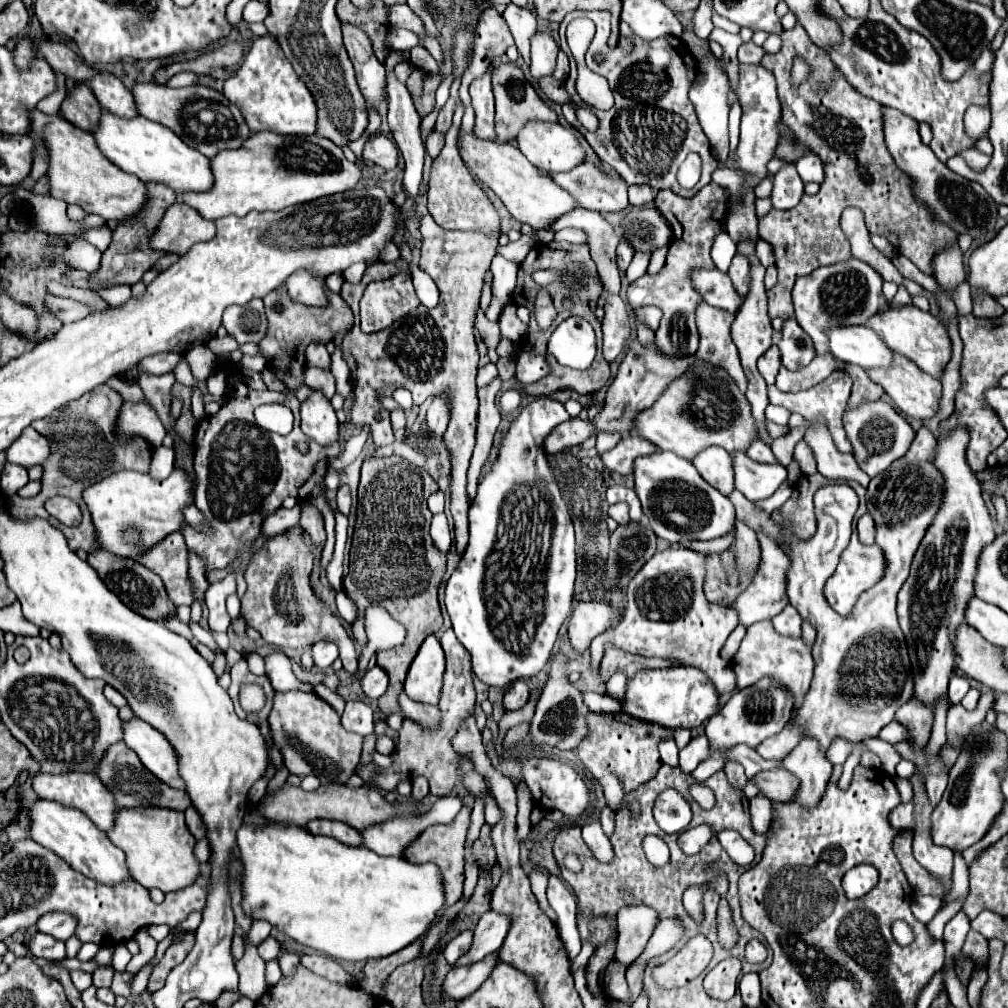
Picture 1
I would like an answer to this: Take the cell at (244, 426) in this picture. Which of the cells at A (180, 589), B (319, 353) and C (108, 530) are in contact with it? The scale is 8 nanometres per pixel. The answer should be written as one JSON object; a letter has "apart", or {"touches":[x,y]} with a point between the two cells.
{"A":{"touches":[184,540]},"B":"apart","C":{"touches":[193,494]}}

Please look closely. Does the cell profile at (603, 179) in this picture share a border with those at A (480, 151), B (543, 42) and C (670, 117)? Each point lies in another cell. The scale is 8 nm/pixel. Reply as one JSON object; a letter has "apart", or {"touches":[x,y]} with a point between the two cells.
{"A":{"touches":[562,188]},"B":"apart","C":{"touches":[622,179]}}

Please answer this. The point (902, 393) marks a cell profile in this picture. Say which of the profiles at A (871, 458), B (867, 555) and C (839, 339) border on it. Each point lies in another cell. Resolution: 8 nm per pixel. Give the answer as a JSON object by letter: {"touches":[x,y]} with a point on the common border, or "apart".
{"A":{"touches":[897,409]},"B":"apart","C":{"touches":[882,366]}}

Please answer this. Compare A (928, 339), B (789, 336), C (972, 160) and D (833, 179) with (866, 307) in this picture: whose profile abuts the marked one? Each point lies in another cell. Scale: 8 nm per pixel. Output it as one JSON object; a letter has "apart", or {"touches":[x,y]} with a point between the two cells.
{"A":{"touches":[876,312]},"B":{"touches":[806,334]},"C":"apart","D":{"touches":[808,274]}}

